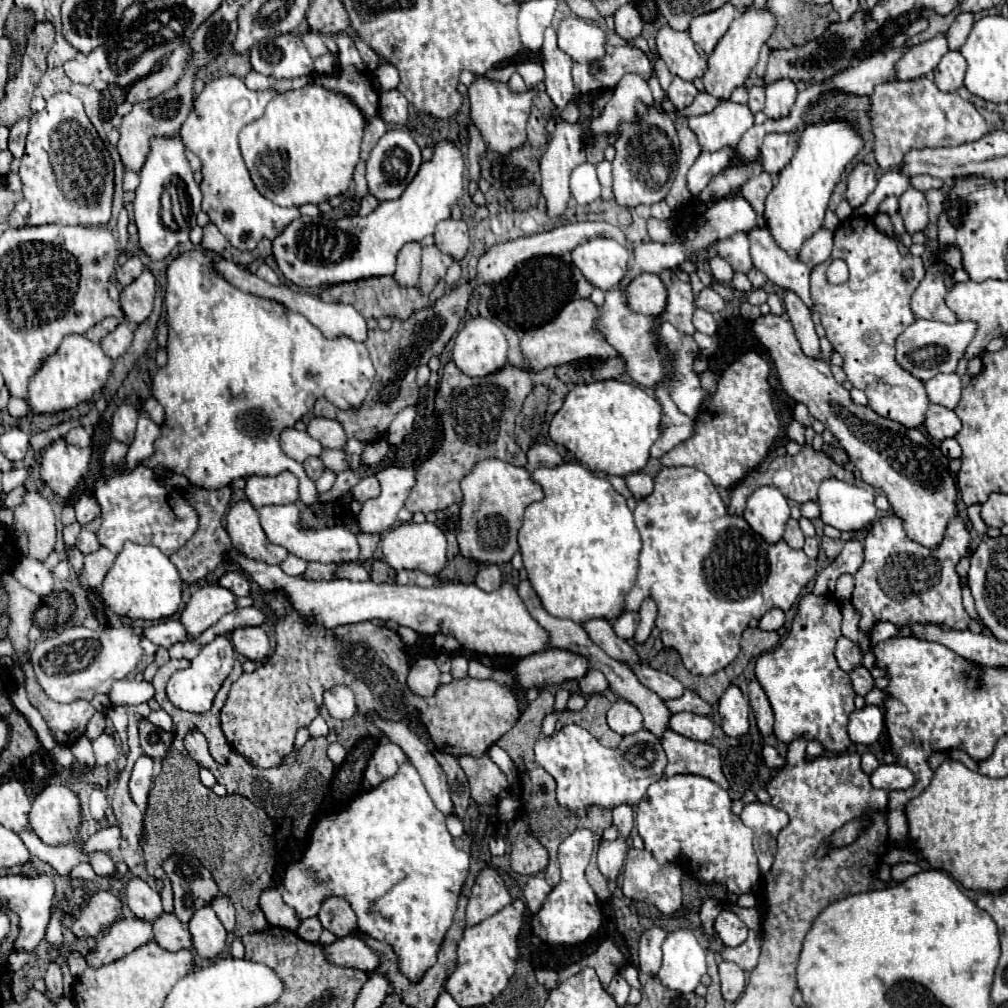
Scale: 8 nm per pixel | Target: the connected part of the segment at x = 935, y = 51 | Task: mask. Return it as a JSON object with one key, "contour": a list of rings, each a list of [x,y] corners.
{"contour":[[[937,35],[925,43],[915,45],[913,49],[909,49],[895,65],[895,81],[909,81],[909,79],[917,79],[927,75],[929,71],[933,71],[941,57],[949,51],[947,47],[947,37],[945,35]]]}

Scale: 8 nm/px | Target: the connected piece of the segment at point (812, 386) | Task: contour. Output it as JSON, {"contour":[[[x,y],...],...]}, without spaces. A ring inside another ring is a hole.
{"contour":[[[771,313],[761,315],[759,319],[753,321],[751,329],[753,329],[755,337],[769,351],[769,355],[777,367],[777,375],[779,375],[783,391],[793,401],[803,403],[815,419],[825,423],[825,427],[837,437],[841,447],[847,451],[849,459],[853,461],[853,465],[861,473],[861,479],[867,485],[877,487],[887,495],[891,511],[893,511],[893,515],[897,515],[903,521],[907,537],[917,541],[919,545],[925,545],[929,549],[937,549],[937,545],[941,545],[941,541],[943,541],[943,535],[945,535],[949,521],[957,515],[957,495],[959,495],[955,477],[949,473],[949,459],[941,453],[941,449],[935,447],[919,429],[907,429],[897,421],[891,421],[891,419],[877,415],[869,407],[855,405],[849,397],[849,391],[833,379],[831,367],[825,361],[817,361],[817,359],[803,355],[799,341],[793,333],[793,325],[785,315],[771,315]]]}

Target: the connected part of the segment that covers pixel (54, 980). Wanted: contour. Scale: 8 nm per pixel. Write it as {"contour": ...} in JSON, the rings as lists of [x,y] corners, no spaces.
{"contour":[[[55,959],[47,961],[47,973],[45,973],[45,985],[47,985],[47,997],[55,1001],[63,995],[63,975],[61,965]]]}

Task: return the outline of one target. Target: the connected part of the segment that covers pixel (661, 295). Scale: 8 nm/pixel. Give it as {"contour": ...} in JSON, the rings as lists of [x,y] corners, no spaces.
{"contour":[[[641,273],[625,285],[625,301],[635,313],[657,317],[667,305],[667,291],[655,273]]]}

